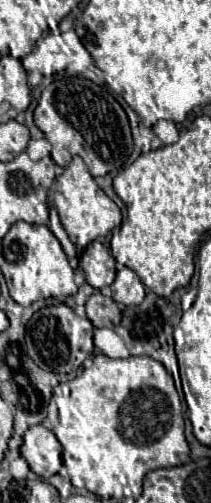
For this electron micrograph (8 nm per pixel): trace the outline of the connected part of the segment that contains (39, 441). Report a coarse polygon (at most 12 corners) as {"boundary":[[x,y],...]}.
{"boundary":[[42,424],[26,430],[20,454],[50,478],[62,468],[62,446]]}

